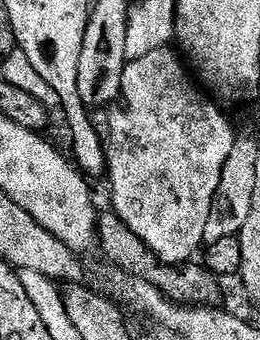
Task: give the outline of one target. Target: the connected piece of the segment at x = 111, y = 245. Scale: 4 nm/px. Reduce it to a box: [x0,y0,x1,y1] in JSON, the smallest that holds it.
[97,212,221,307]

